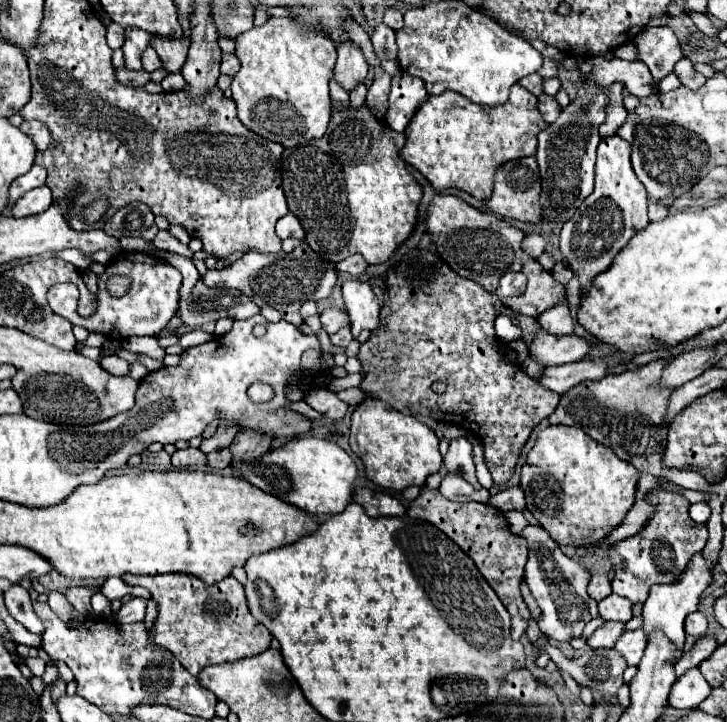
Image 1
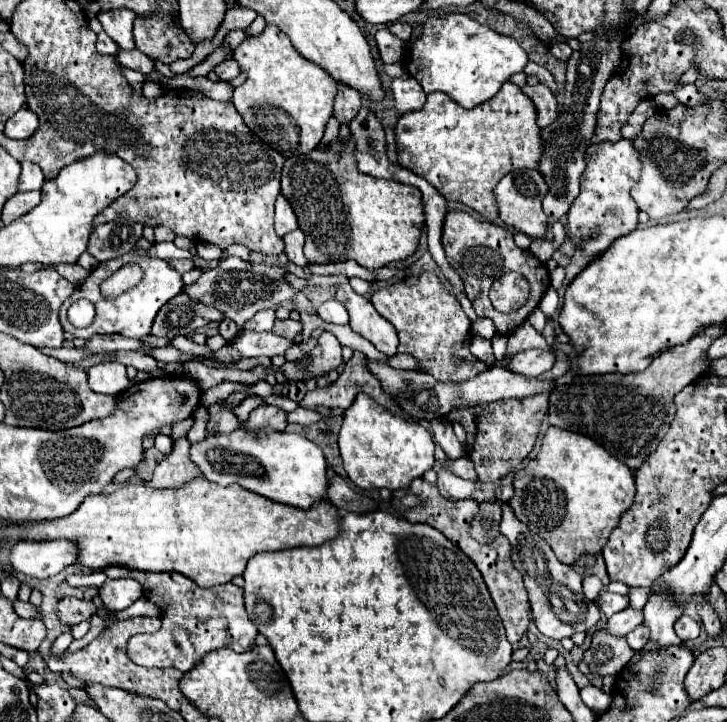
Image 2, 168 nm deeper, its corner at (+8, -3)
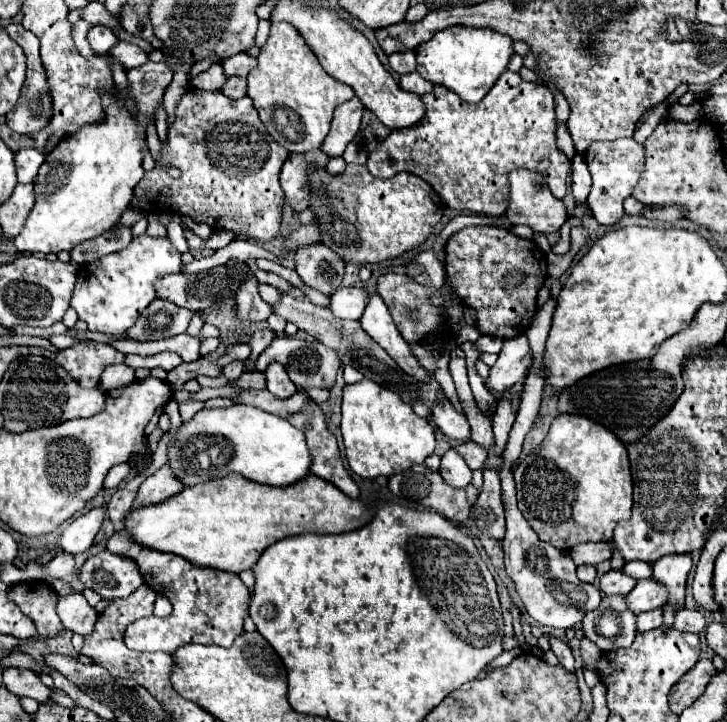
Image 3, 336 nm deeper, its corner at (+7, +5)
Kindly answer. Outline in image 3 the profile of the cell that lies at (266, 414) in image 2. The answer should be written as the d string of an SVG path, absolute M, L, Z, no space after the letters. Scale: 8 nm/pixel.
M277 362L267 366L265 378L267 378L267 390L277 398L289 398L289 396L293 396L297 392L297 386L285 374L285 368L281 364L277 364Z

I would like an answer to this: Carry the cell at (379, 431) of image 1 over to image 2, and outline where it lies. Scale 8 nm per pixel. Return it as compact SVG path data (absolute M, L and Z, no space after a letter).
M358 394L352 406L344 412L338 446L348 478L360 488L388 488L388 490L406 488L414 478L420 478L426 470L434 466L434 440L430 432L420 422L406 420L400 414L392 414L390 410L384 410L384 406L380 406L376 400L368 398L366 394Z

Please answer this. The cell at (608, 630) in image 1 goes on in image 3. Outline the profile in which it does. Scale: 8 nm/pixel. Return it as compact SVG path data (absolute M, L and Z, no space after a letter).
M653 578L637 582L637 586L627 596L627 608L633 614L661 608L661 602L665 602L665 590L661 590L661 586L653 582Z

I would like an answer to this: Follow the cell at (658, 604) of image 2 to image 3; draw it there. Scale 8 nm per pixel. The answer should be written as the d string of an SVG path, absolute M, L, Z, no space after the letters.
M673 554L669 558L659 558L653 564L653 580L665 586L669 598L667 604L675 604L677 610L685 608L685 582L691 570L691 554Z

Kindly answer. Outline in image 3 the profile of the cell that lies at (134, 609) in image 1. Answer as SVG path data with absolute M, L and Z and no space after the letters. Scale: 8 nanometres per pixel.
M107 550L91 556L81 566L81 582L95 590L101 598L125 598L133 594L141 584L143 578L137 570L137 564L127 558L115 558Z

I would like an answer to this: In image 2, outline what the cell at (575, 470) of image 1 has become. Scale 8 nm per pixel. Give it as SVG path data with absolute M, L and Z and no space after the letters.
M550 426L540 454L514 476L510 506L516 518L544 538L562 564L574 564L584 554L598 554L612 530L634 502L634 474L612 458L592 438Z

